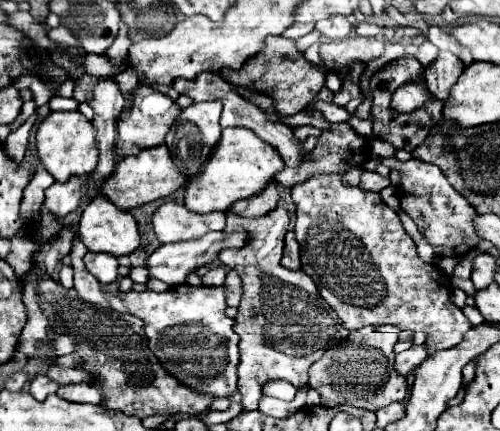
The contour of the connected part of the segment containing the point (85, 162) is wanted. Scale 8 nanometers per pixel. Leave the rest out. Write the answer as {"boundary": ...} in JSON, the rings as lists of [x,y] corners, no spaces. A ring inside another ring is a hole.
{"boundary":[[[63,111],[63,113],[51,113],[41,125],[43,127],[39,133],[39,137],[43,137],[39,143],[37,139],[37,155],[43,163],[43,167],[55,177],[55,181],[65,183],[65,179],[69,179],[69,175],[89,175],[95,171],[97,165],[97,143],[95,143],[95,129],[91,125],[91,121],[87,121],[79,111]],[[59,133],[63,133],[65,137],[61,137]]]}

